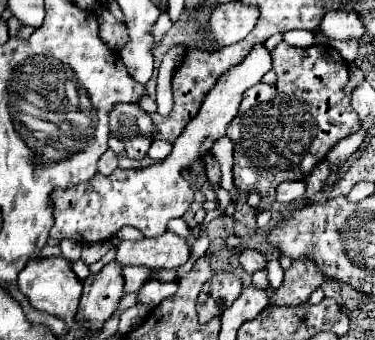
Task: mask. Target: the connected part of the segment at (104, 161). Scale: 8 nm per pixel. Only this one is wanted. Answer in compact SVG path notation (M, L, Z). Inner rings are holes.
M107 149L99 159L99 173L111 175L115 169L117 169L117 155L111 149Z

